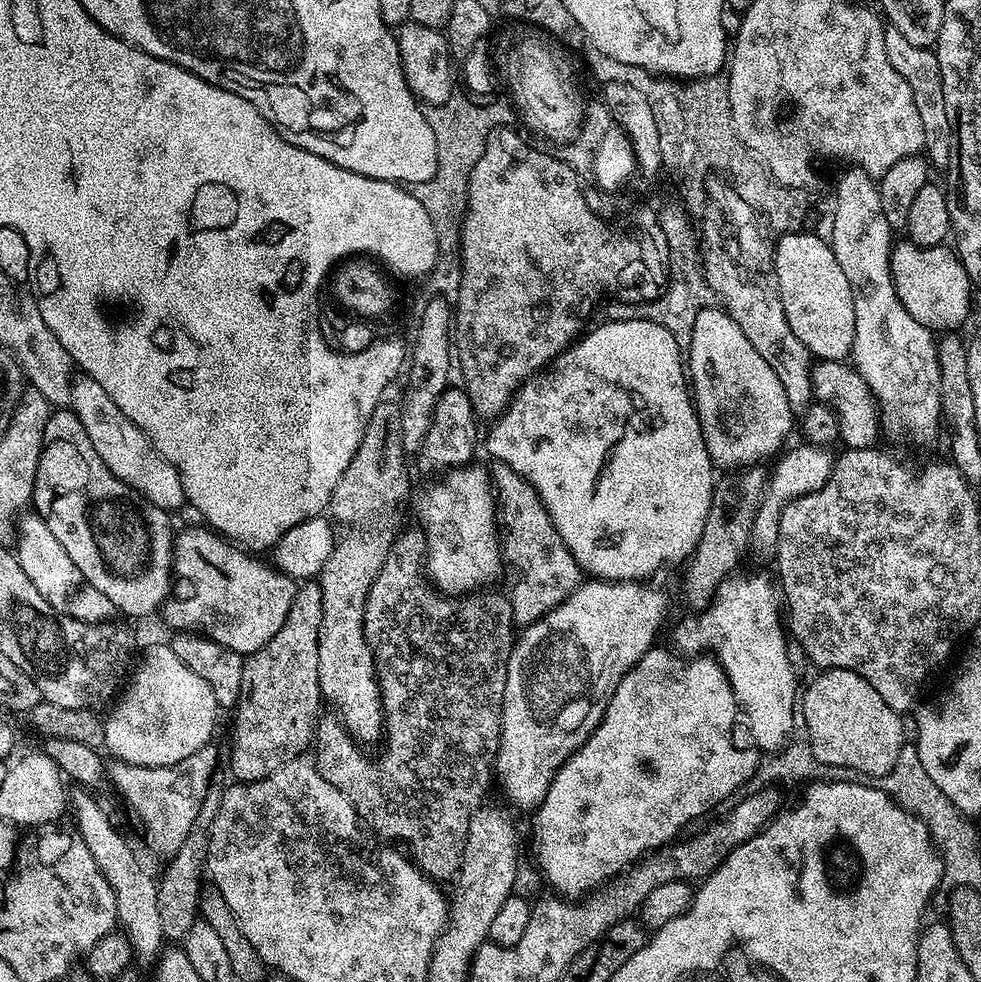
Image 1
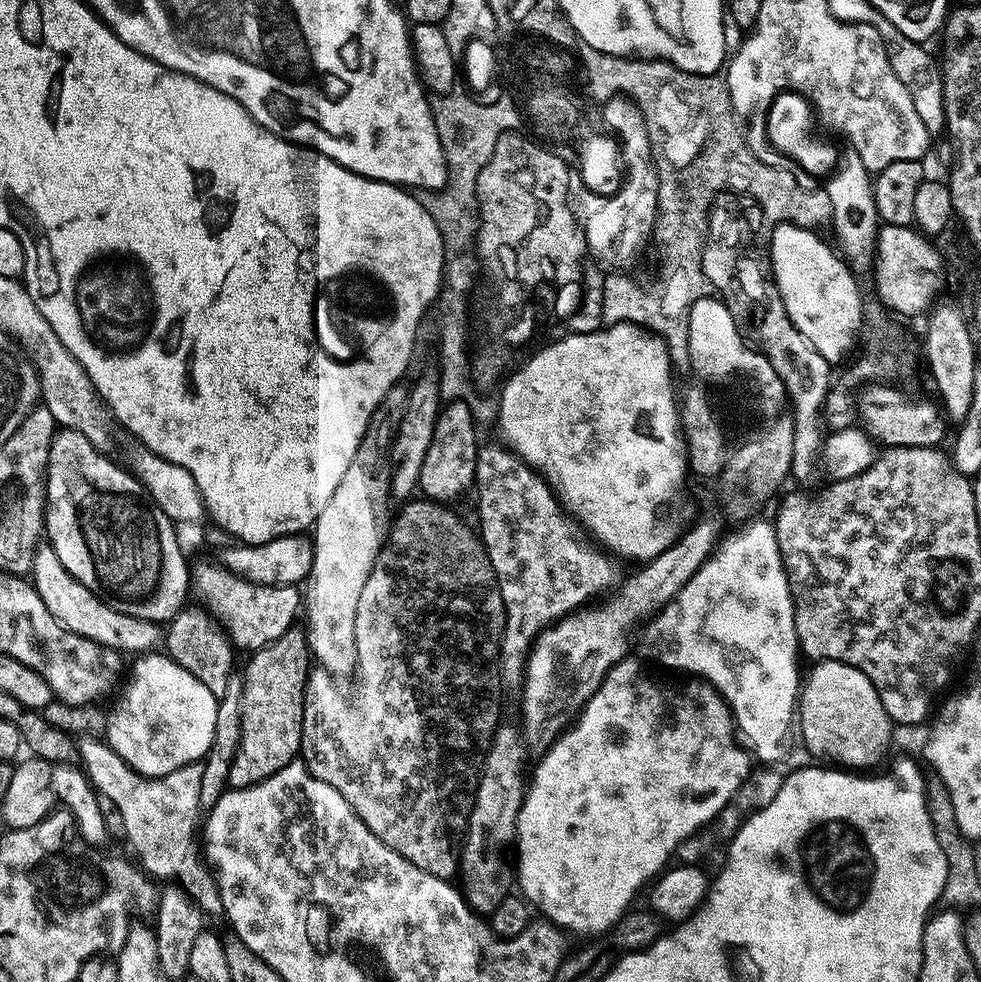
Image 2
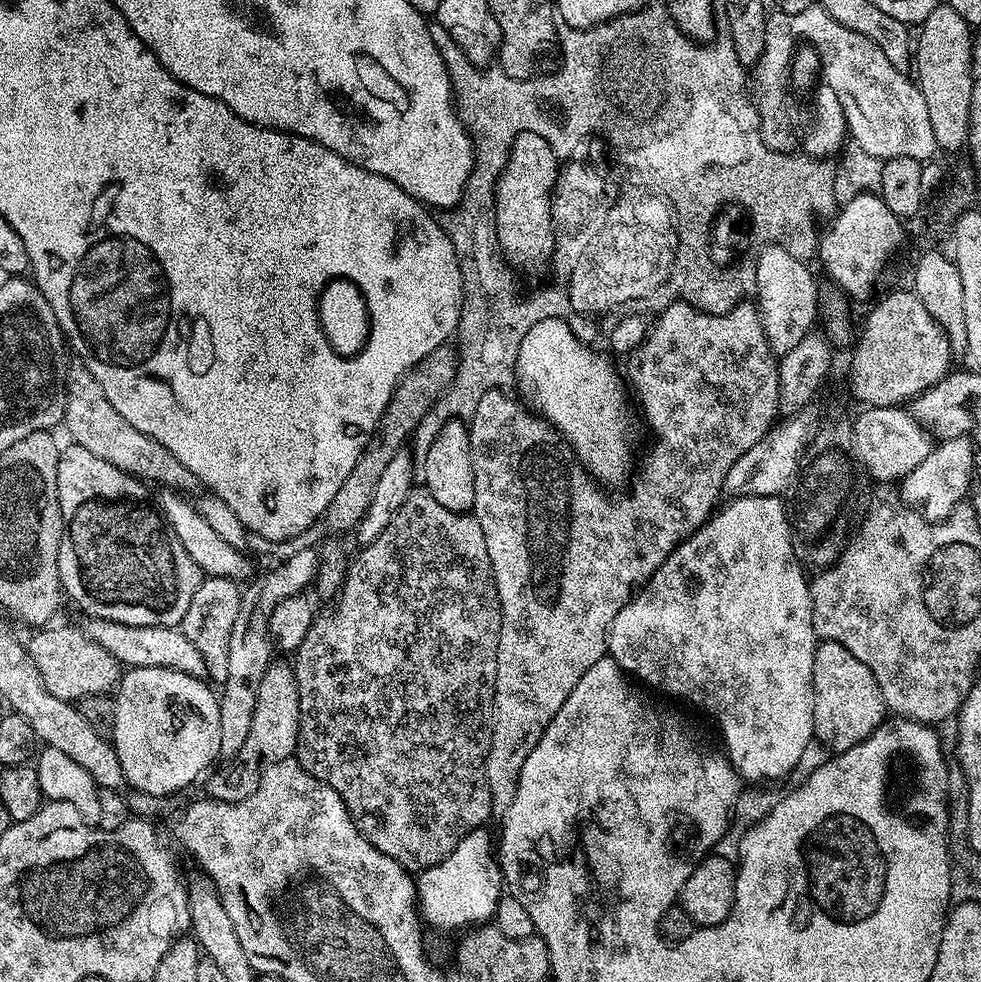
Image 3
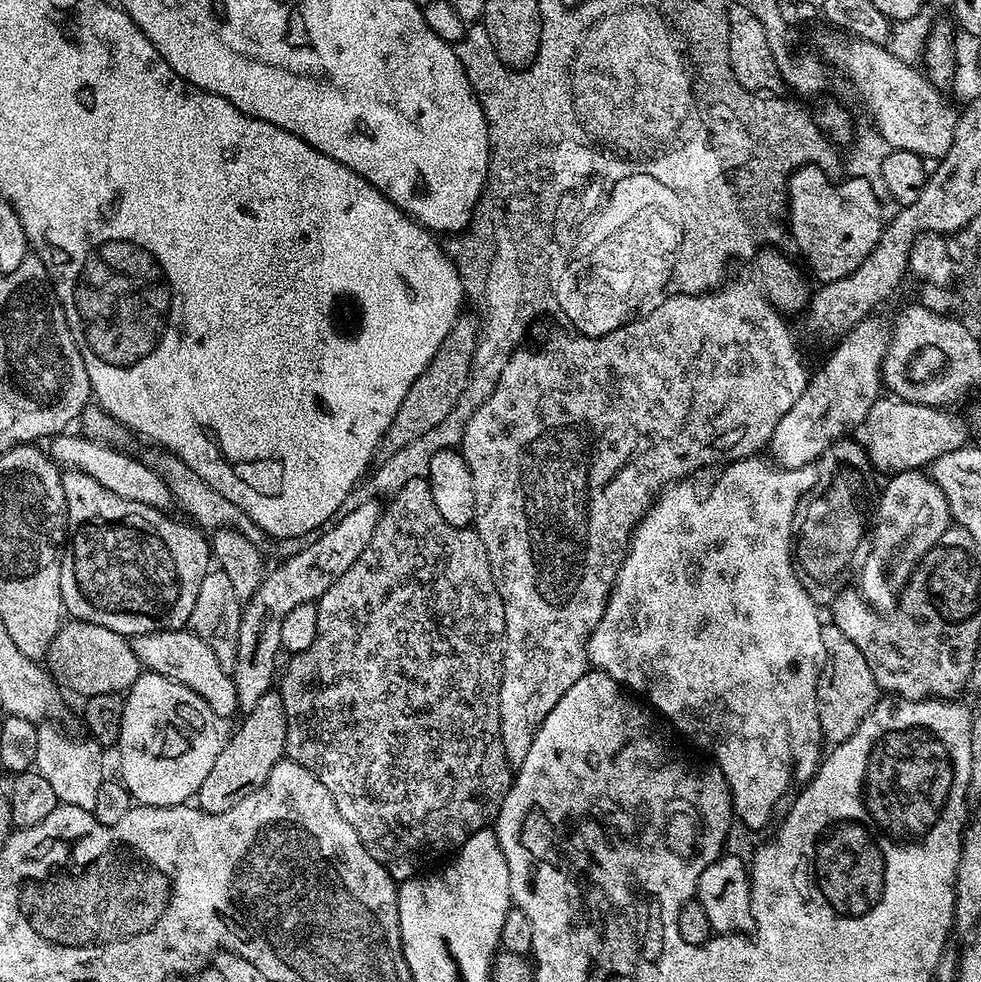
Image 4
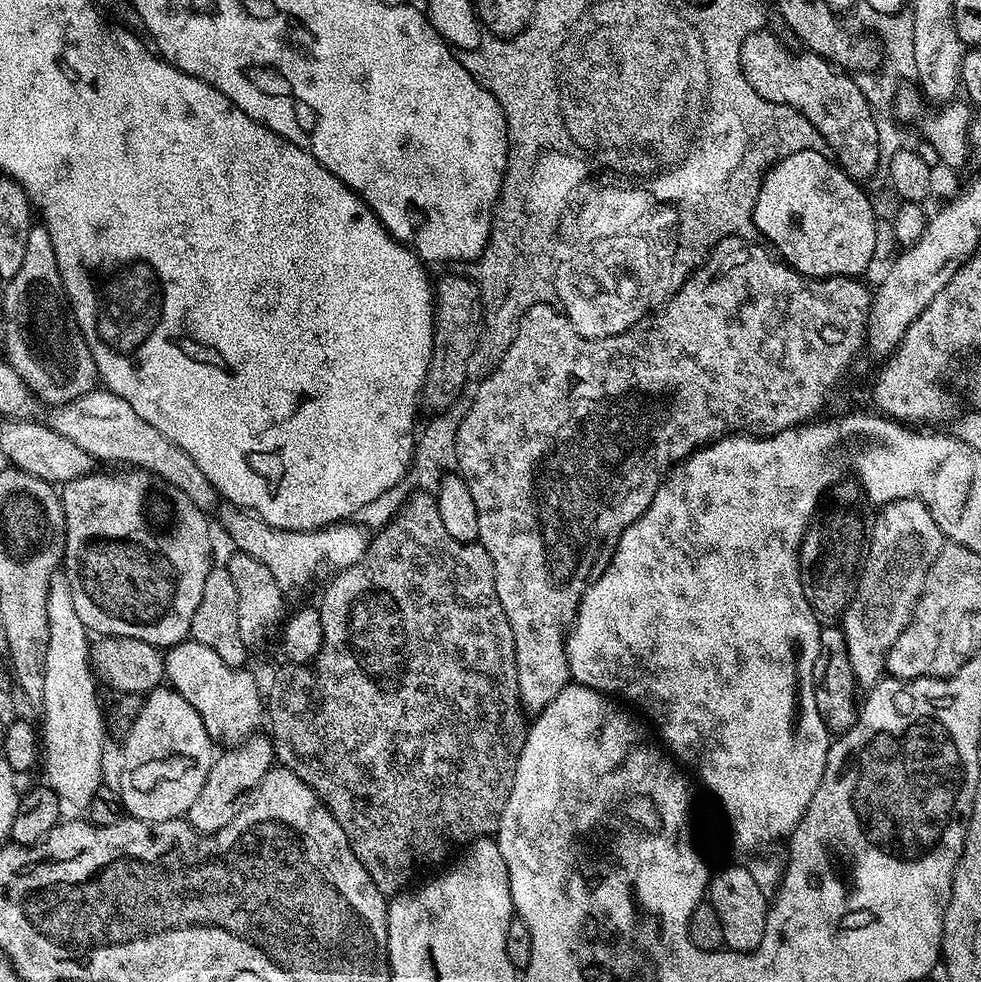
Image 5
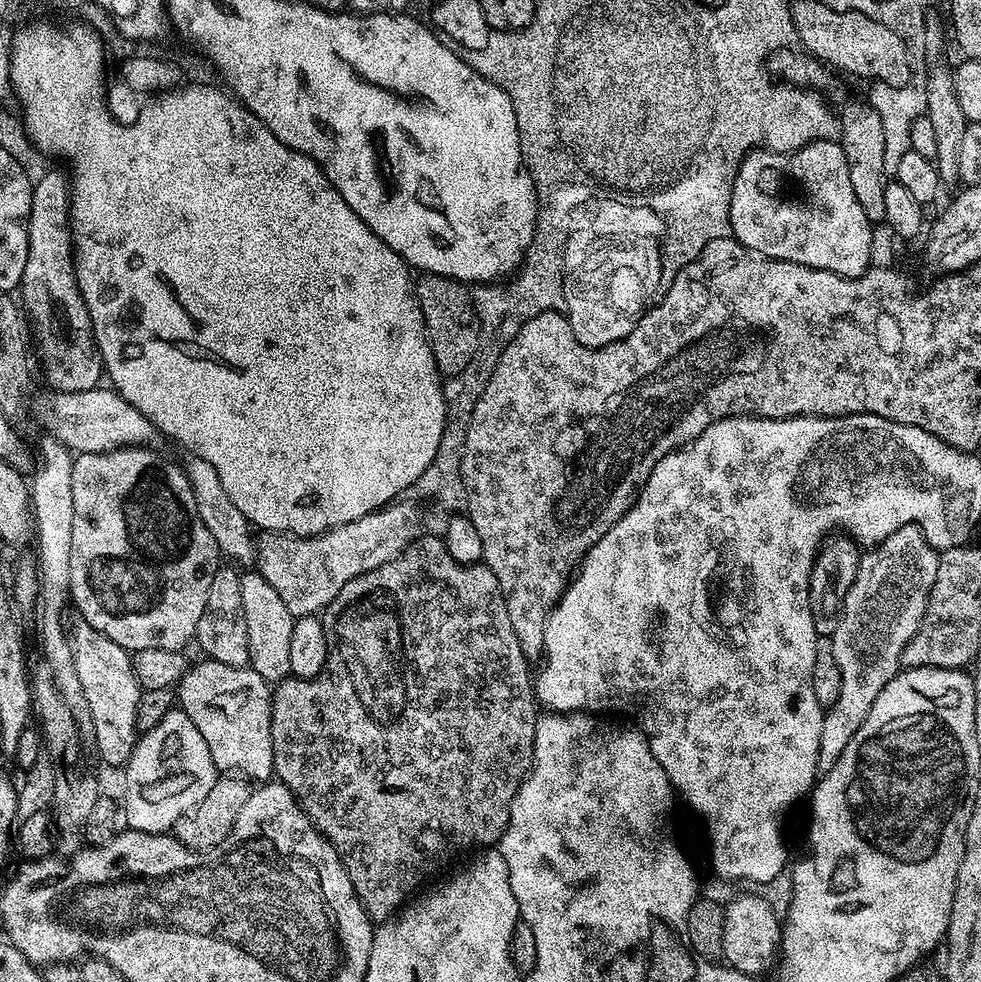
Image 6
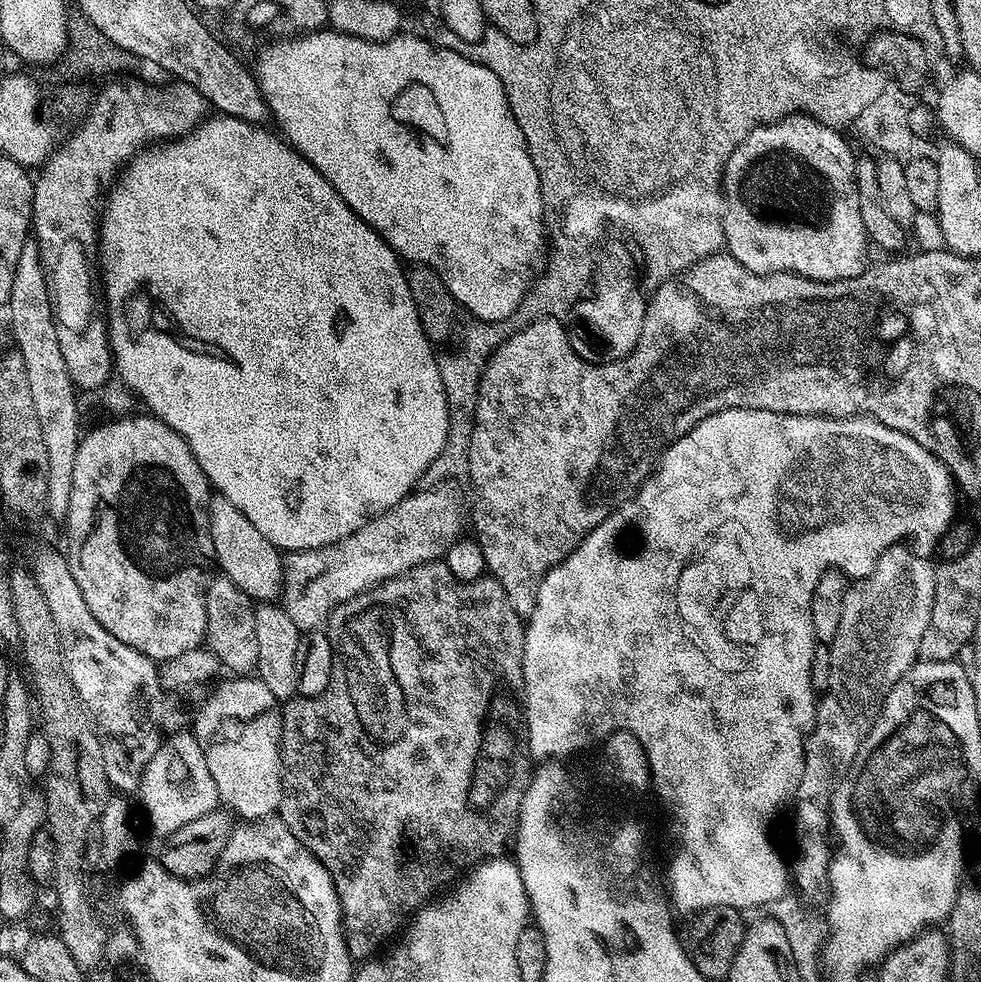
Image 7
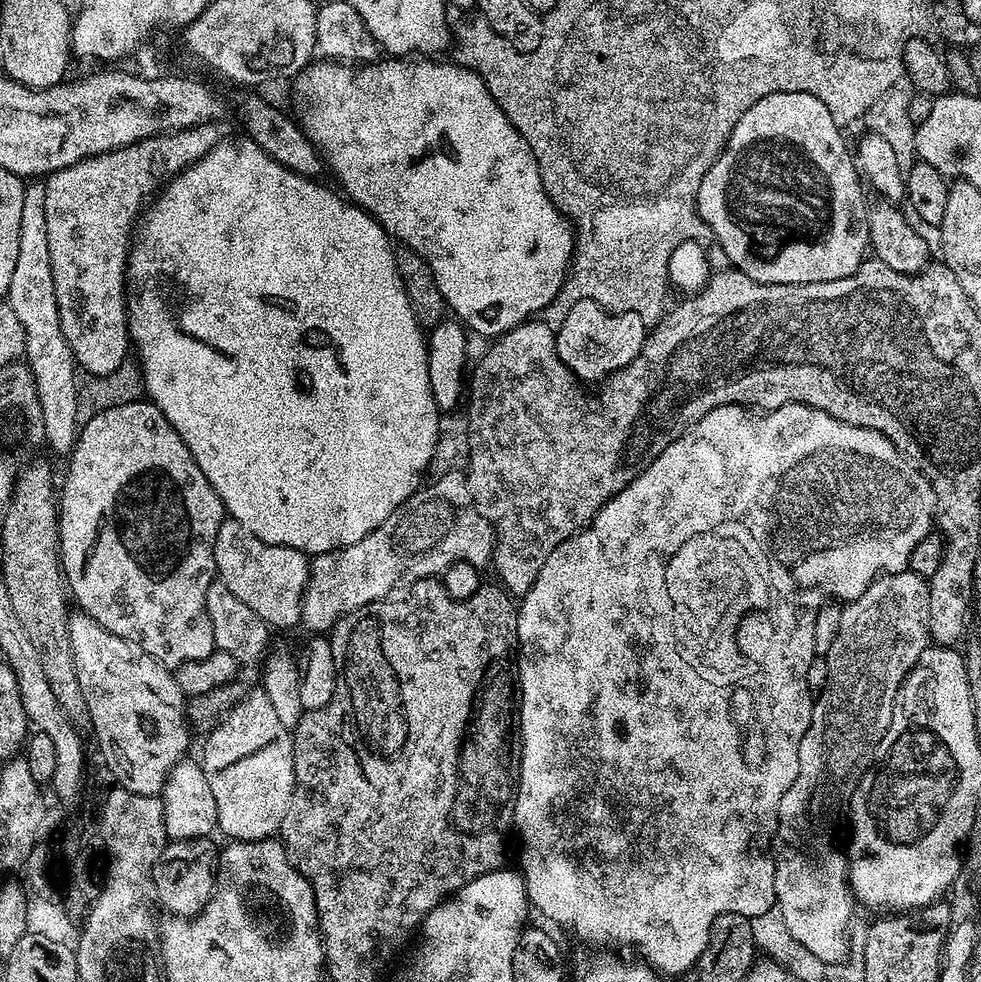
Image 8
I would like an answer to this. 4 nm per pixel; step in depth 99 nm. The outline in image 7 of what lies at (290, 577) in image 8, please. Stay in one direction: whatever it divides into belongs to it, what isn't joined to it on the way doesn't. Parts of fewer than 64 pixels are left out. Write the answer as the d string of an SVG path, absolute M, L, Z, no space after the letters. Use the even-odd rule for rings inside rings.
M216 494L208 501L210 538L214 542L214 554L219 571L238 586L253 602L272 602L281 595L284 583L284 556L281 549L274 547L230 502L230 498Z

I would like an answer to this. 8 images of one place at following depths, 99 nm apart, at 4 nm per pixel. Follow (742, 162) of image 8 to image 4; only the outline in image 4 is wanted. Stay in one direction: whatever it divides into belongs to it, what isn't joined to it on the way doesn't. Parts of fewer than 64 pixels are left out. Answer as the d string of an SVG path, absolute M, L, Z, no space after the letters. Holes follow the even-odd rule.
M805 164L796 169L788 180L786 193L786 228L790 240L800 247L802 255L808 259L812 272L820 282L841 279L850 275L859 266L878 243L882 229L882 213L880 203L874 198L874 190L870 190L870 182L866 178L844 178L841 184L835 184L829 173L813 164Z

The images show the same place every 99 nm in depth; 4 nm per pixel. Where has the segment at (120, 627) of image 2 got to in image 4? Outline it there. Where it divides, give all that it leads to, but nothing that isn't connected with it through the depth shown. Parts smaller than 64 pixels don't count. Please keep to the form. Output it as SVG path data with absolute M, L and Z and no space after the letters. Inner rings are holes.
M176 628L162 630L141 636L131 637L134 654L138 654L141 665L147 671L157 672L198 694L210 706L210 710L218 718L232 716L238 712L238 694L235 682L232 680L229 669L218 666L218 658L214 658L214 650L202 642L190 630Z

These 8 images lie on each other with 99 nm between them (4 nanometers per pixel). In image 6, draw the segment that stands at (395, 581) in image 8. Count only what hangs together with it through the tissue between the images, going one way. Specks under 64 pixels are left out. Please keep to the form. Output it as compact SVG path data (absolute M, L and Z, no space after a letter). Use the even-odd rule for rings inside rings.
M393 502L381 508L379 512L371 512L354 522L346 522L317 536L293 536L287 532L261 531L256 542L258 571L264 575L266 582L270 582L270 586L274 586L275 592L282 597L286 610L290 610L293 618L323 613L328 604L338 598L338 590L342 590L346 582L390 562L420 539L422 529L419 510L412 504L400 503Z

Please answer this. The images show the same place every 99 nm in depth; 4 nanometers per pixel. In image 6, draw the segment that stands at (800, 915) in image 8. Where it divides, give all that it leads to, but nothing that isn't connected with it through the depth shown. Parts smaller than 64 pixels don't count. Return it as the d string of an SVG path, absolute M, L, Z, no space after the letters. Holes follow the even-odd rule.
M907 524L884 543L865 551L860 557L860 569L844 599L836 629L832 632L832 657L842 678L840 697L824 713L822 738L818 742L818 769L829 772L838 762L850 738L858 734L858 726L866 722L874 698L882 694L882 686L901 671L900 659L922 618L938 574L940 552L926 542L917 524ZM909 540L912 544L900 544Z

